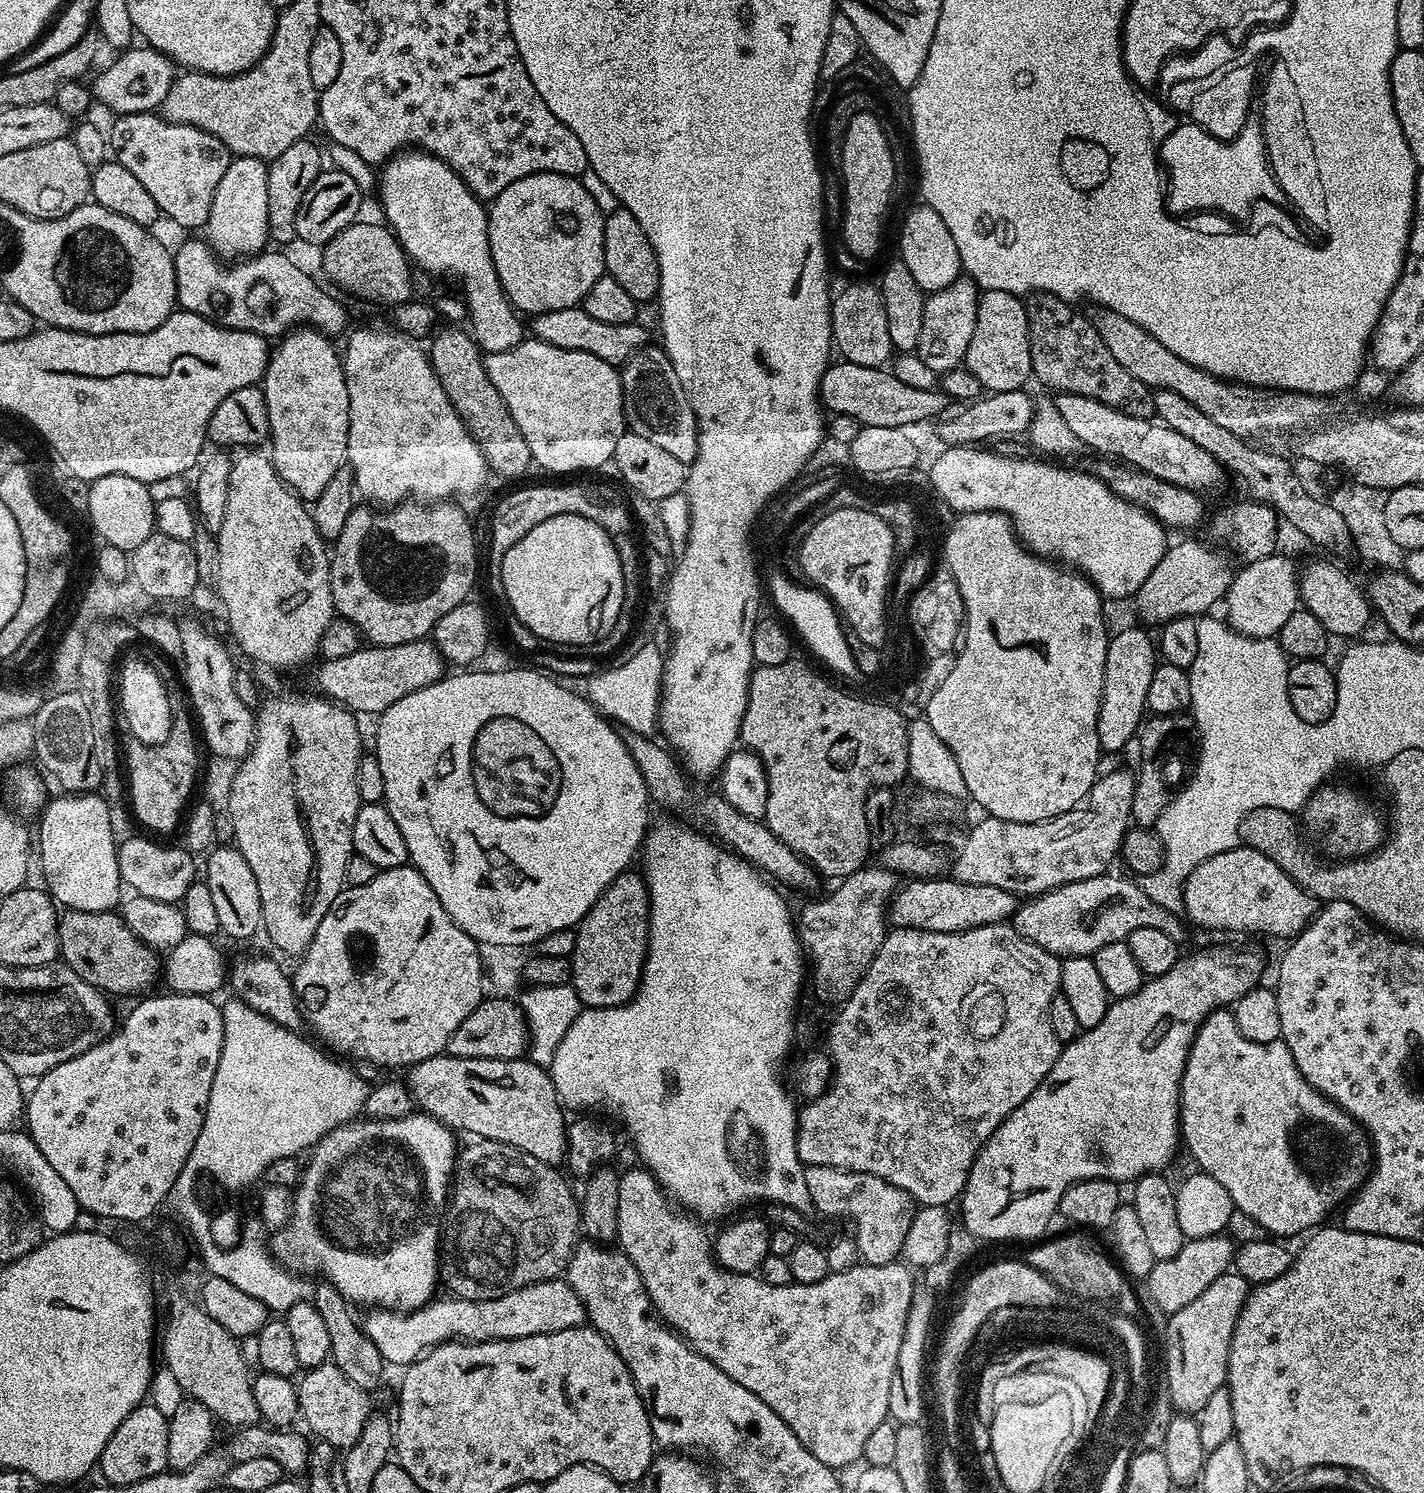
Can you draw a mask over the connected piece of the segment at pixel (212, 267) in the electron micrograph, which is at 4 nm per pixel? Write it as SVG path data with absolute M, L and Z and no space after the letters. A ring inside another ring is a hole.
M203 239L186 241L174 252L177 305L185 312L198 314L224 328L246 330L265 338L280 338L301 326L314 328L329 338L336 338L340 331L343 333L349 327L347 310L330 293L320 288L317 277L307 276L289 261L283 251L276 251L278 252L265 250L253 254L239 262L229 263L232 265L227 268L226 265L219 264L224 262L217 259Z

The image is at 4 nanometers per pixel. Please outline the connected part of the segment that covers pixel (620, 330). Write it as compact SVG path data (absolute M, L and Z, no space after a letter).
M582 306L566 310L550 310L537 312L531 317L530 332L535 339L546 342L550 346L558 346L562 350L578 350L586 354L594 354L594 358L602 358L602 362L613 366L622 366L639 348L649 343L648 336L640 322L615 324L614 322L598 322L598 318L590 318Z

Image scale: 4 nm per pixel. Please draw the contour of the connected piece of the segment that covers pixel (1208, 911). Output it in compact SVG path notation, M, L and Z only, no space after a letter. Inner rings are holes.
M1247 846L1206 858L1189 874L1182 889L1183 915L1200 928L1213 928L1216 932L1269 932L1282 938L1292 938L1292 928L1301 931L1308 927L1304 916L1312 912L1315 900L1288 878L1278 862Z

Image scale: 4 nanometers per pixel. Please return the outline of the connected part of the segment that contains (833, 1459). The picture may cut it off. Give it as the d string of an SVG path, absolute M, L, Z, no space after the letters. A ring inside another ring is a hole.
M635 1166L628 1173L620 1176L620 1185L618 1186L618 1230L616 1231L616 1240L619 1247L634 1262L638 1274L648 1291L648 1297L652 1299L652 1307L655 1315L659 1316L673 1332L683 1336L685 1342L698 1354L710 1358L722 1374L734 1378L738 1386L746 1386L750 1394L758 1394L790 1430L822 1462L827 1468L841 1470L847 1464L852 1464L855 1460L859 1461L864 1455L866 1438L874 1431L877 1426L882 1426L889 1419L888 1407L890 1406L890 1382L894 1382L894 1374L898 1366L898 1350L902 1350L902 1338L906 1330L908 1321L908 1311L912 1305L912 1294L914 1285L912 1285L913 1273L909 1265L903 1262L893 1262L891 1264L866 1264L856 1262L853 1268L844 1268L841 1272L836 1270L829 1271L822 1282L810 1282L809 1284L797 1284L795 1282L786 1286L770 1286L760 1280L759 1275L729 1272L727 1269L717 1263L713 1249L710 1247L710 1236L704 1233L701 1223L698 1223L691 1215L681 1214L670 1203L667 1196L664 1195L664 1189L660 1183L654 1179L651 1172L643 1167Z

